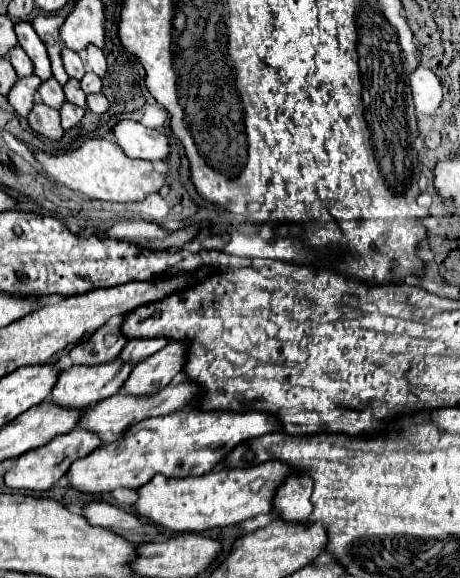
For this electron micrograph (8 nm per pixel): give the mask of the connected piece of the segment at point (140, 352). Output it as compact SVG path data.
M132 338L128 340L128 344L124 346L124 350L120 352L120 360L122 362L132 362L138 364L142 360L146 360L148 356L156 354L158 350L162 350L166 346L166 338Z

